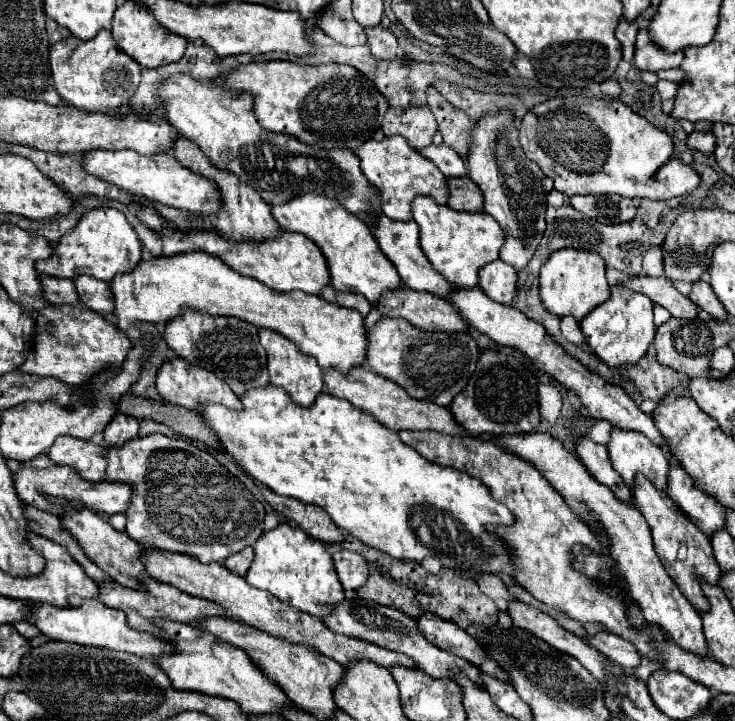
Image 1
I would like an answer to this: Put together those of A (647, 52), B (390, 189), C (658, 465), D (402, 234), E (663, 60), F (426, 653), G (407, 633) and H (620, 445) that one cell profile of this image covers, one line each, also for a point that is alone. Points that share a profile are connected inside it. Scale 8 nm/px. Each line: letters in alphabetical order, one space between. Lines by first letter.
A E
B
C H
D
F G

